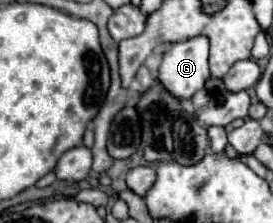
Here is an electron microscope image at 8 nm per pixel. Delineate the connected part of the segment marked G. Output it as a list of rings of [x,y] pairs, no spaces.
[[[204,36],[172,44],[158,70],[158,80],[180,100],[192,98],[208,78],[208,40]]]

